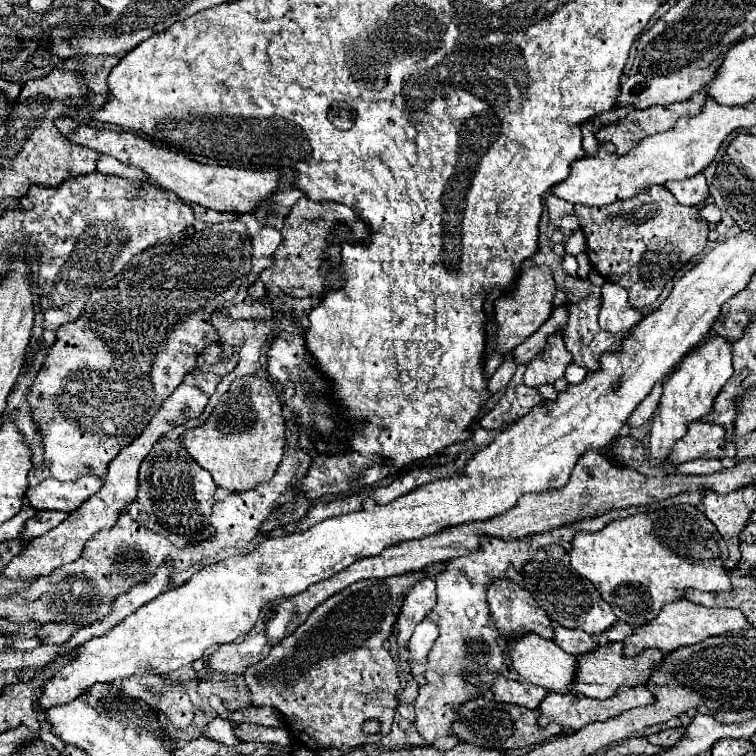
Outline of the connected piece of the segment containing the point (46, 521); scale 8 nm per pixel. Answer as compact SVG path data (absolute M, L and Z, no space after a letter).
M48 510L36 512L34 518L26 520L26 526L24 526L24 530L20 532L18 538L24 540L24 542L28 542L28 540L32 540L32 538L38 538L38 536L42 536L44 532L56 528L62 520L66 520L66 516L68 516L68 514L64 514L64 512L48 512Z

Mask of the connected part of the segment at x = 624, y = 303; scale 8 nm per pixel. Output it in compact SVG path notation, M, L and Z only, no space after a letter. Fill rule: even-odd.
M604 282L602 284L602 310L600 328L610 332L626 332L642 320L642 312L628 302L628 292L622 286Z

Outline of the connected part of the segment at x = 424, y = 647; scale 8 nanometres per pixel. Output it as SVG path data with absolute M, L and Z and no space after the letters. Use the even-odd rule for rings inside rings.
M424 618L416 626L416 630L414 630L412 638L410 638L410 644L408 644L408 658L410 660L408 660L408 664L424 662L428 652L430 652L430 648L432 648L432 644L436 642L438 634L440 634L440 630L438 630L436 622L430 620L430 618Z

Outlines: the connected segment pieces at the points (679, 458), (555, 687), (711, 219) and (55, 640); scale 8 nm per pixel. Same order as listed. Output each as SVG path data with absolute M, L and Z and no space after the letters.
M692 422L688 436L672 448L670 464L682 464L696 458L734 458L736 444L724 438L724 426L710 422Z
M522 636L520 640L508 640L508 646L510 646L510 656L514 662L514 668L522 678L526 678L528 682L538 684L546 690L552 690L552 692L574 694L572 682L574 682L574 674L578 668L576 656L564 652L552 640L544 640L540 636Z
M708 204L708 206L704 206L700 210L698 218L704 220L704 222L708 222L708 224L718 224L720 222L720 210L718 210L716 204Z
M46 624L38 630L38 638L42 644L62 644L66 642L78 628L64 628L64 624Z

